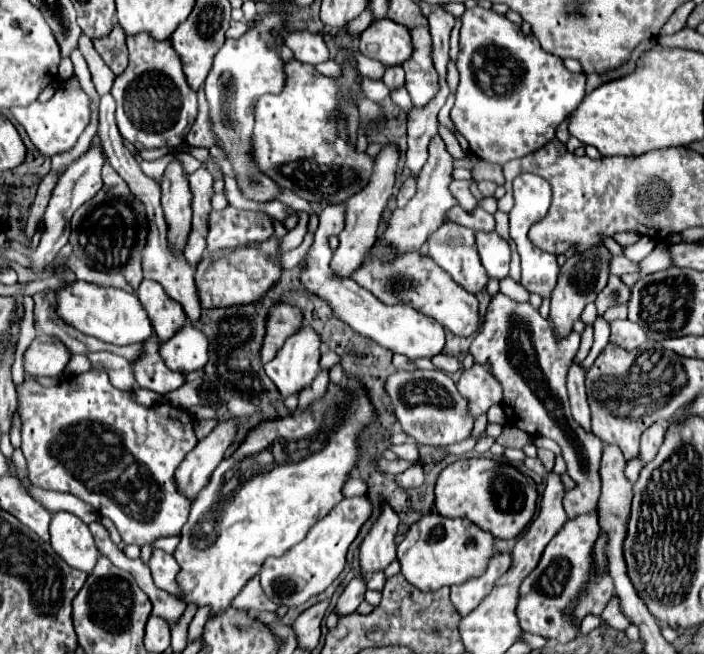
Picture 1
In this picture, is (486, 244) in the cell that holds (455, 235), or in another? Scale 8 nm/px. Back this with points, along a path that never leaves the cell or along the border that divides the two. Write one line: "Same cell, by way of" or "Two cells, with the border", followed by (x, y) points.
Two cells, with the border (476, 232), (475, 241), (477, 251), (481, 263), (483, 264), (483, 267), (486, 269), (487, 275), (490, 278)

